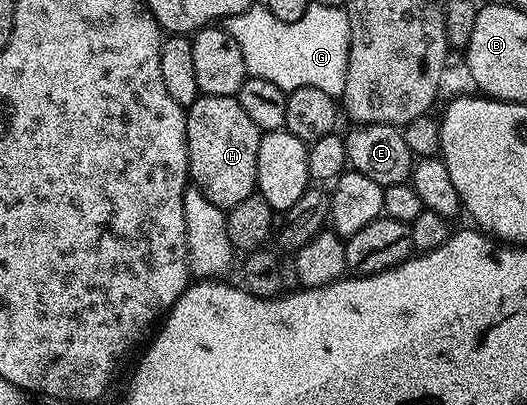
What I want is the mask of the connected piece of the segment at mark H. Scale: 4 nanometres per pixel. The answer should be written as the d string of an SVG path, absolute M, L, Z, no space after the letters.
M203 95L186 110L189 178L211 201L228 209L239 205L243 197L257 191L257 154L263 132L247 117L239 100L231 95Z

